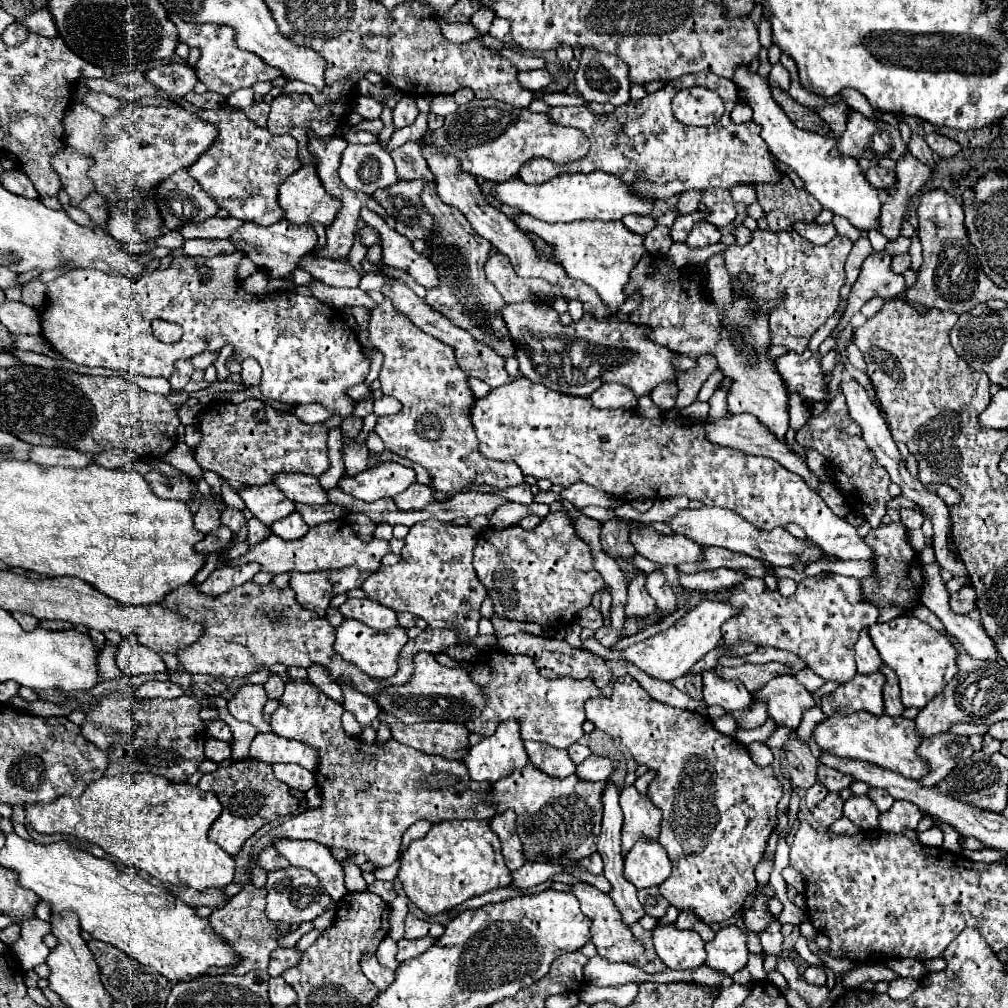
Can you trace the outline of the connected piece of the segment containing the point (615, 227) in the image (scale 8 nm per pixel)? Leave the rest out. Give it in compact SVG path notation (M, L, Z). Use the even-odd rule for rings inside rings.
M521 212L513 216L513 222L525 234L533 234L545 244L553 246L555 262L559 262L571 278L593 286L611 310L619 310L619 306L625 302L623 286L629 282L629 272L645 254L643 236L629 232L621 220L575 220L569 224L549 224Z

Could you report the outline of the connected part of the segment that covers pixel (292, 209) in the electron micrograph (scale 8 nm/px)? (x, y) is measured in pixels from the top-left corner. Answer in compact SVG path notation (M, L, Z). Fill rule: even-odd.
M313 164L303 166L285 180L279 188L279 204L285 210L285 218L297 226L311 222L329 226L341 208L341 202L323 188Z

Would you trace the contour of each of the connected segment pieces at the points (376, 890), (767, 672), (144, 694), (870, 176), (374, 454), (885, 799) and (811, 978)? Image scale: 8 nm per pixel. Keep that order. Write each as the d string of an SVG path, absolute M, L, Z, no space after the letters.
M377 880L377 882L373 882L371 886L369 886L369 890L373 892L373 894L377 894L379 898L383 898L387 904L389 902L393 902L395 900L395 890L393 890L393 882L381 882L381 880Z
M769 662L769 664L743 664L737 668L723 668L717 666L715 668L719 676L727 678L727 680L741 680L745 684L745 688L755 694L759 688L763 688L771 678L781 676L781 674L791 674L791 666L781 664L781 662Z
M149 680L143 686L139 686L137 696L139 698L179 698L183 690L173 684L173 682L159 682L159 680Z
M873 166L873 168L869 168L867 172L865 172L865 178L869 180L869 184L873 186L873 188L893 188L895 186L895 172L893 170L885 170L885 168L881 168L881 166Z
M375 432L369 434L365 446L369 448L369 456L371 456L371 458L369 458L369 468L375 468L375 466L379 464L379 456L381 456L381 452L385 450L385 446L383 446L381 438L379 438Z
M871 788L871 790L869 790L869 796L871 796L871 800L877 804L877 808L879 808L881 812L887 812L887 810L891 808L891 804L895 802L895 800L891 798L891 794L887 794L887 790L883 790L883 788Z
M809 966L809 968L805 970L803 978L805 978L809 984L813 984L813 986L825 986L825 980L827 980L825 970L823 970L821 966Z

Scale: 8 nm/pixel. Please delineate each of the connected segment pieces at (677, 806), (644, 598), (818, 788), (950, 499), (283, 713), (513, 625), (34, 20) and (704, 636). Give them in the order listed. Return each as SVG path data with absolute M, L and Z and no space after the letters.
M631 676L615 680L615 694L611 698L593 698L587 702L585 712L587 720L599 730L621 740L637 764L645 764L659 774L649 784L647 796L663 810L659 844L667 850L673 864L671 876L659 886L661 896L665 896L679 912L691 912L705 924L731 918L743 908L751 890L755 890L757 880L753 870L761 862L767 840L777 826L777 804L783 796L783 788L773 774L773 768L757 766L751 760L747 746L731 736L719 734L707 716L655 702Z
M639 572L629 580L629 586L627 586L629 602L625 606L625 614L651 614L651 610L655 610L655 602L645 590L645 578L647 574Z
M813 784L809 790L807 790L807 796L805 796L805 800L807 800L807 808L809 806L813 806L813 804L817 804L823 796L827 796L827 788L823 786L823 784Z
M931 484L929 490L935 492L947 506L955 506L961 500L961 494L955 488L947 486L947 484Z
M295 680L285 686L277 710L271 716L275 734L315 746L321 756L315 774L321 786L323 806L307 810L289 818L277 830L271 830L253 846L249 864L248 881L251 881L251 864L261 850L275 840L275 836L291 840L315 840L329 848L345 848L365 854L375 866L389 866L399 858L403 832L417 820L465 820L465 818L493 818L495 806L489 802L491 782L473 782L463 762L431 758L419 754L415 748L403 746L393 738L385 744L365 744L359 738L347 736L341 726L343 706L327 698L315 684Z
M493 614L491 616L491 624L495 628L495 636L497 638L505 638L509 634L517 634L517 632L529 632L535 636L545 636L545 630L537 624L523 624L523 622L515 622L515 620L507 620L503 616Z
M41 8L41 10L33 12L31 16L27 16L23 20L17 20L17 22L23 24L29 32L37 32L37 34L47 36L47 38L57 38L59 36L55 20L53 20L53 16L51 16L51 12L47 8Z
M701 600L699 606L691 608L683 618L679 618L671 628L643 640L637 642L625 650L610 650L603 647L594 637L594 631L583 629L581 638L588 640L590 643L582 643L582 647L599 656L604 660L627 660L631 664L635 664L639 670L645 670L649 676L657 678L657 680L665 680L671 682L683 674L687 674L691 670L691 666L695 662L699 662L707 652L711 652L719 640L721 640L721 624L727 622L729 618L733 618L735 614L739 614L737 608L733 608L731 604L723 604L723 602L709 602L709 600Z

